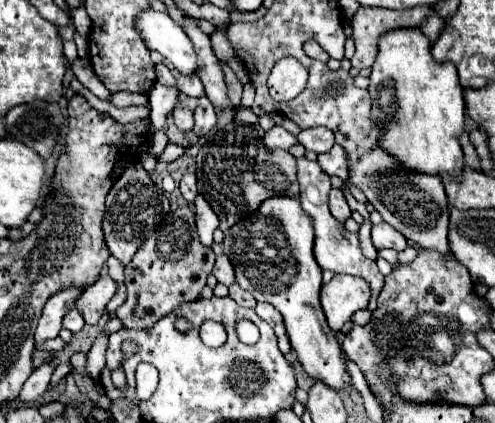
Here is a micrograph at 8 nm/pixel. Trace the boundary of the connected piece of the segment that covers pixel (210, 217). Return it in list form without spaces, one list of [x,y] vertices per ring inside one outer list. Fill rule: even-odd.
[[[202,194],[196,196],[196,226],[198,226],[198,236],[204,246],[212,246],[212,232],[218,228],[218,216],[210,208],[210,204],[204,200]]]

